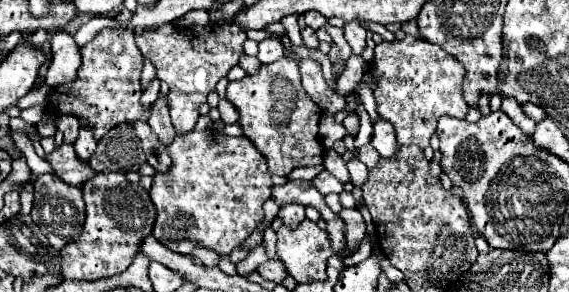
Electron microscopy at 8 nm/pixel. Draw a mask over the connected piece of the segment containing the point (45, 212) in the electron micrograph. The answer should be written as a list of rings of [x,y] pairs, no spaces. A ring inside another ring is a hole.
[[[41,174],[41,176],[35,176],[35,180],[33,180],[33,196],[35,198],[33,198],[31,218],[41,228],[41,232],[47,236],[49,244],[55,250],[61,250],[67,244],[75,242],[81,232],[81,226],[85,222],[85,204],[83,204],[81,188],[69,186],[53,174]]]

